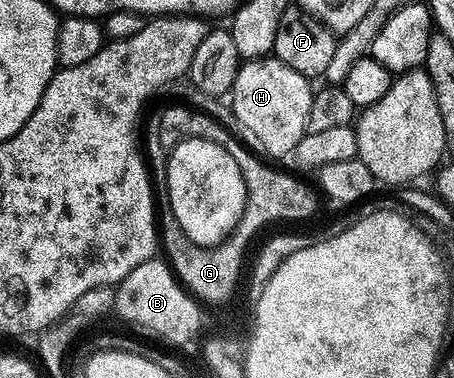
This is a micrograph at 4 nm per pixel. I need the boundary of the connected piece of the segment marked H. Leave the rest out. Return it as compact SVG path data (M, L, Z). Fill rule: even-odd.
M263 58L247 60L239 67L236 82L228 93L228 101L234 107L234 116L242 123L244 131L254 136L254 140L270 156L287 156L293 153L294 148L307 134L308 110L312 110L314 92L310 88L311 81L307 77L296 74L292 66L284 66L277 58Z

